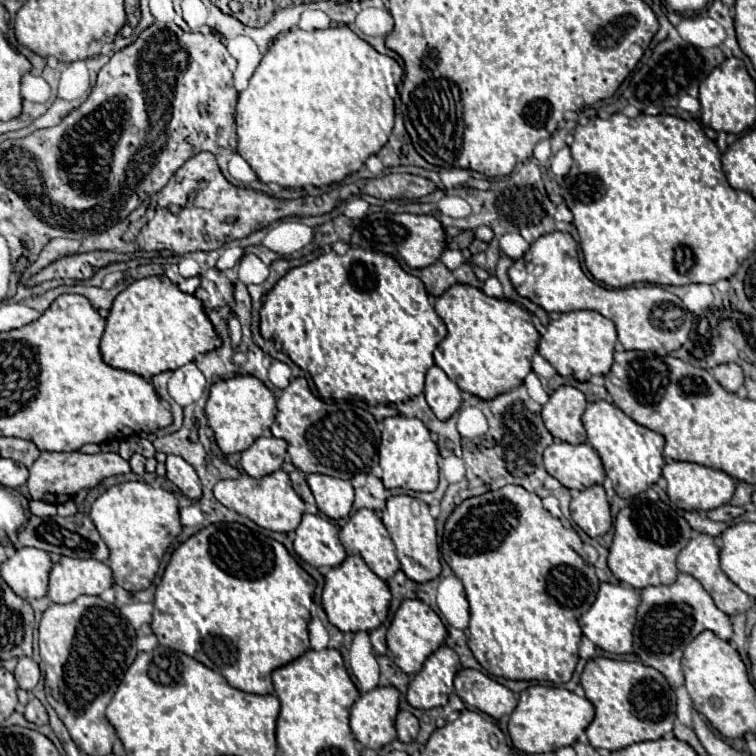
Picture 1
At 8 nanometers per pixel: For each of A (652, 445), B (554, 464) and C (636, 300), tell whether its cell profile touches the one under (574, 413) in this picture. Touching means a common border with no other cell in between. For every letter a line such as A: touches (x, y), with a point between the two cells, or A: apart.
A: touches (583, 424)
B: touches (569, 442)
C: apart

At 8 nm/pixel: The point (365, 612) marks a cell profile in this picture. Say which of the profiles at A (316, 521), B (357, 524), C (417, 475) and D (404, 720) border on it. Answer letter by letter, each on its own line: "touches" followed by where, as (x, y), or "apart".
A: touches (340, 563)
B: touches (367, 566)
C: apart
D: apart

